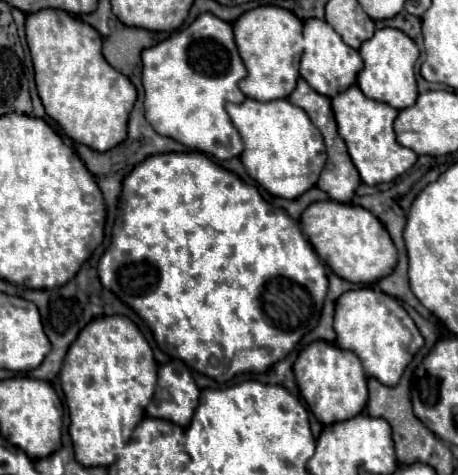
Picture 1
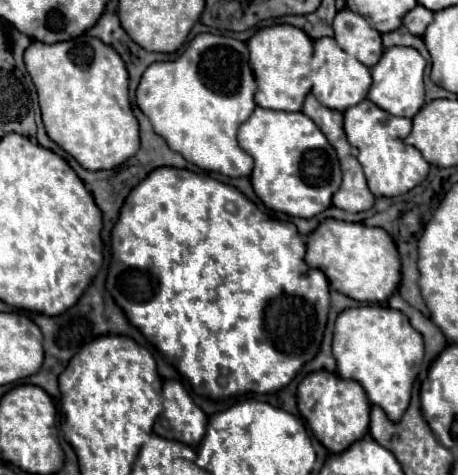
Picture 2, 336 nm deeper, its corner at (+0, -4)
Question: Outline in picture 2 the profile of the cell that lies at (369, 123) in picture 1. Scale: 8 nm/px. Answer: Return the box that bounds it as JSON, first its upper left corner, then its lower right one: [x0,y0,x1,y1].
[344,99,430,197]

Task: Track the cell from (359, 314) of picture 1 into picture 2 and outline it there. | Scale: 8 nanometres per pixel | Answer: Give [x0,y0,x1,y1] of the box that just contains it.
[332,305,424,423]

